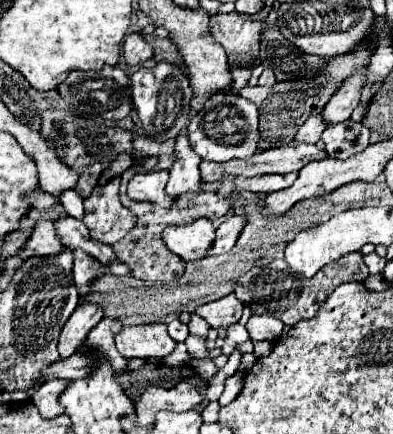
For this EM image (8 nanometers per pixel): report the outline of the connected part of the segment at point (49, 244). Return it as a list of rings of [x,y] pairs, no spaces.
[[[40,219],[40,221],[36,221],[36,225],[32,229],[32,235],[28,237],[26,245],[18,251],[18,257],[28,259],[32,255],[54,255],[62,249],[64,247],[62,247],[60,239],[56,237],[54,225],[46,219]]]

